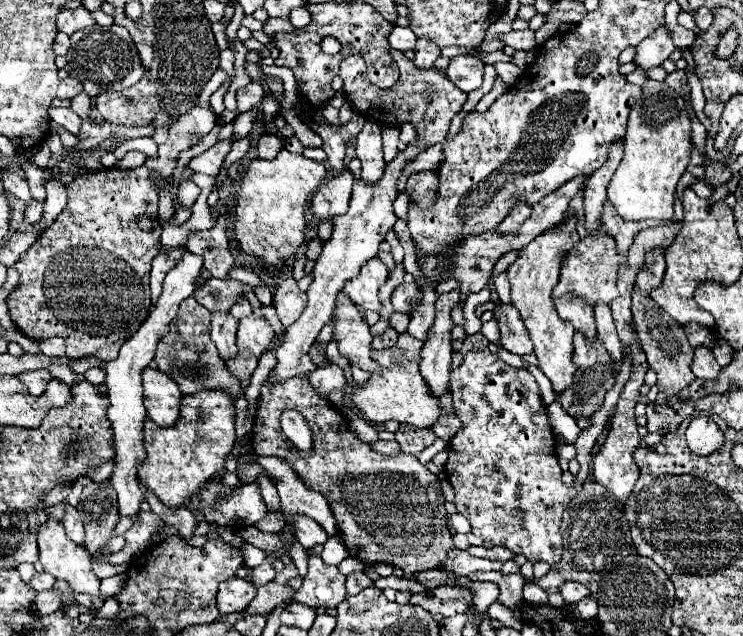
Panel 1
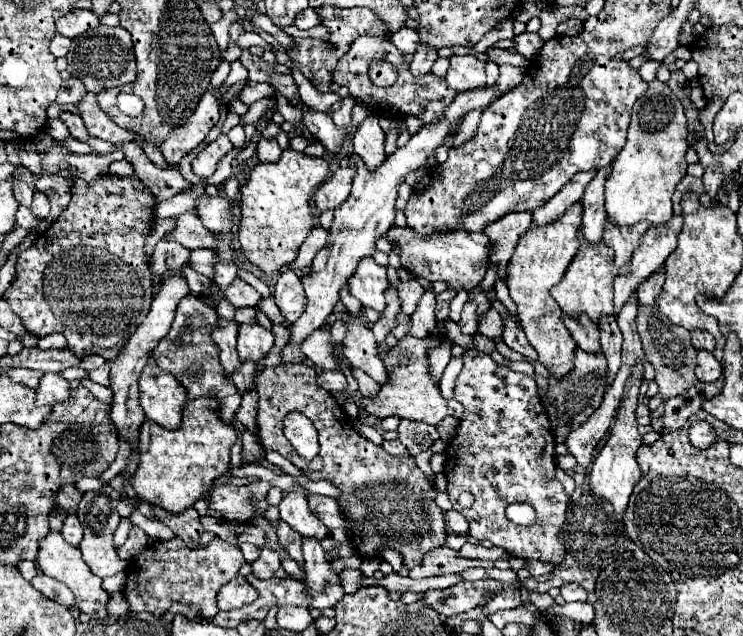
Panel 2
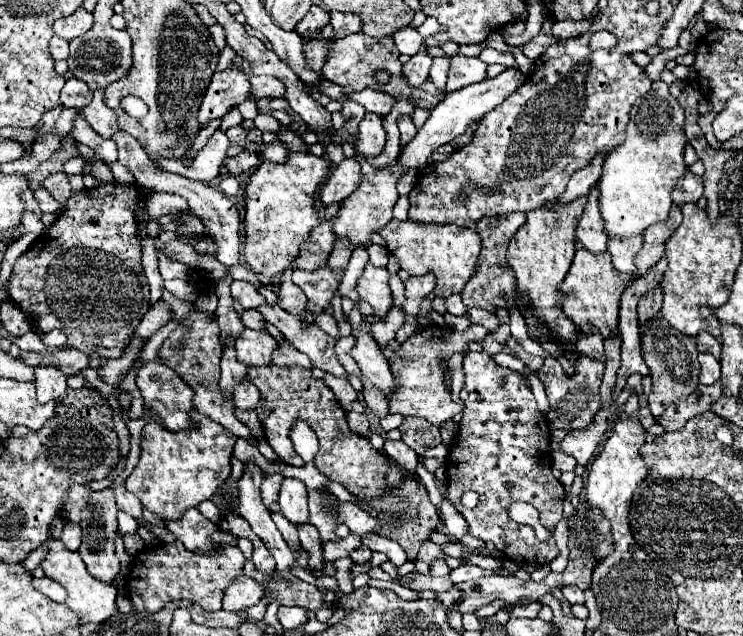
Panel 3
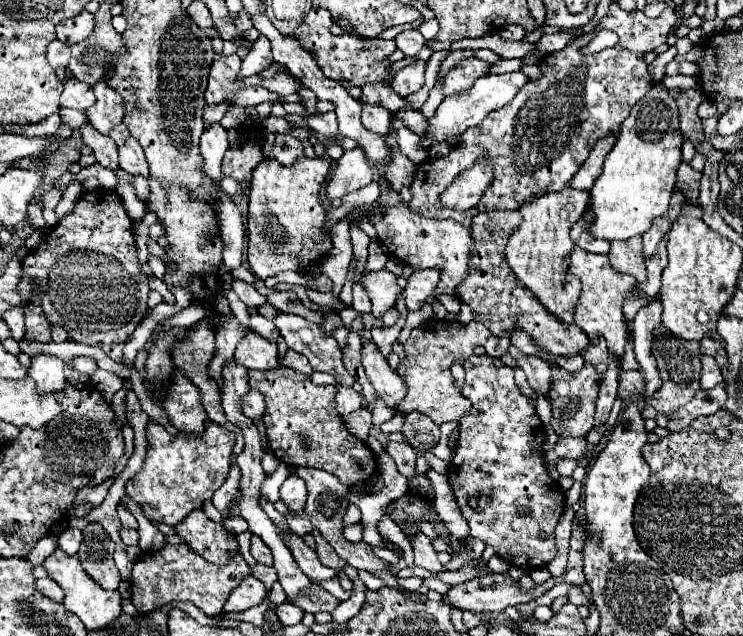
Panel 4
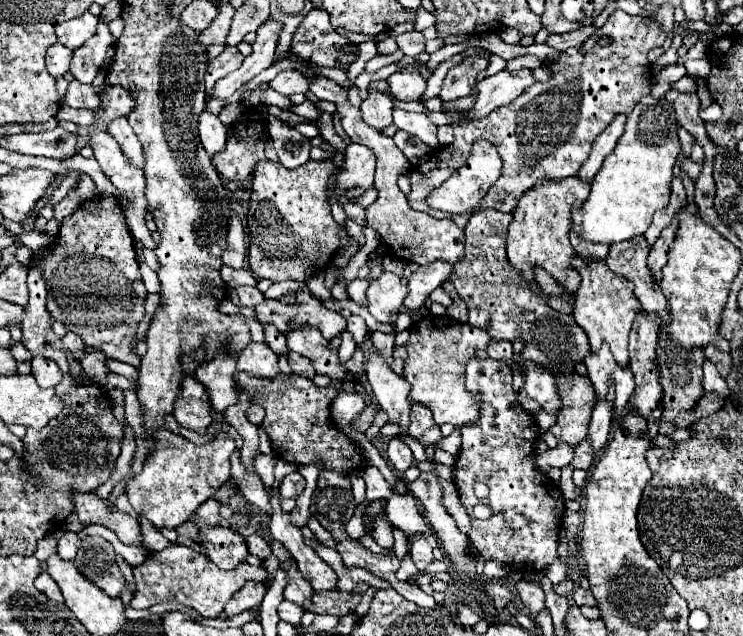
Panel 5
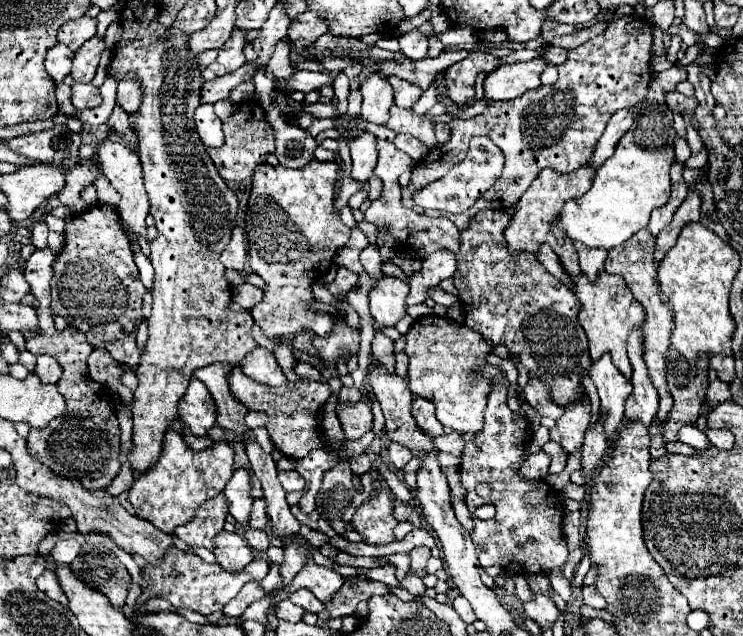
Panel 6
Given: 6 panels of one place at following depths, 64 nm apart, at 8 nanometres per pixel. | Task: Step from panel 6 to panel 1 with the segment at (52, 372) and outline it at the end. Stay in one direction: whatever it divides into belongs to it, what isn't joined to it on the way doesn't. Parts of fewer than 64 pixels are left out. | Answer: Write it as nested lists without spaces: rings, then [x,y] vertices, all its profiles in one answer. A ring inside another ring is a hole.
[[[50,378],[46,384],[46,392],[36,400],[36,408],[52,408],[52,406],[64,406],[70,400],[70,386],[60,382],[58,378]]]

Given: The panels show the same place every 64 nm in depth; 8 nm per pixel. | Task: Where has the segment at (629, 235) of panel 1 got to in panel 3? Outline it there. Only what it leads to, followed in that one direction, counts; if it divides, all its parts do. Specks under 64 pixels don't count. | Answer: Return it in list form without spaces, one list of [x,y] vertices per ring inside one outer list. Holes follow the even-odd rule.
[[[632,236],[632,238],[608,238],[608,252],[612,254],[612,264],[620,272],[636,272],[634,256],[642,248],[642,236]]]

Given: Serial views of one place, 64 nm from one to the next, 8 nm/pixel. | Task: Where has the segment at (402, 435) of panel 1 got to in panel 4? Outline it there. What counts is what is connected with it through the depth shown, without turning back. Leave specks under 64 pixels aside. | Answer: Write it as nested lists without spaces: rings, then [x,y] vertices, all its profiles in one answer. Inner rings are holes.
[[[410,412],[406,414],[402,434],[408,444],[412,444],[418,450],[430,450],[440,442],[440,428],[432,422],[430,416],[422,412]]]

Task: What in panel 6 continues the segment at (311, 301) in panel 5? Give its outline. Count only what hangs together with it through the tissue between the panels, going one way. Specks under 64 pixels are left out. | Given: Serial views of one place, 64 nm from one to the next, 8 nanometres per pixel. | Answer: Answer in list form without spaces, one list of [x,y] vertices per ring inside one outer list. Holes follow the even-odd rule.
[[[312,160],[304,168],[284,168],[260,164],[252,176],[252,192],[246,212],[246,234],[250,240],[248,264],[264,282],[264,300],[250,312],[262,334],[274,340],[280,334],[310,328],[318,336],[328,336],[334,324],[332,314],[306,312],[304,302],[314,300],[312,284],[322,280],[332,266],[336,252],[348,242],[350,228],[342,224],[334,208],[338,162]]]

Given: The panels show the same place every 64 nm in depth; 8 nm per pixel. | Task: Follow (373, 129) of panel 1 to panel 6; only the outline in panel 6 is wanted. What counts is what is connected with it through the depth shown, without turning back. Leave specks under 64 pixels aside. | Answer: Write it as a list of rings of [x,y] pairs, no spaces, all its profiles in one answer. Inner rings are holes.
[[[370,72],[360,88],[362,92],[362,118],[372,124],[384,124],[388,120],[388,110],[394,102],[394,92],[388,78],[378,72]]]

